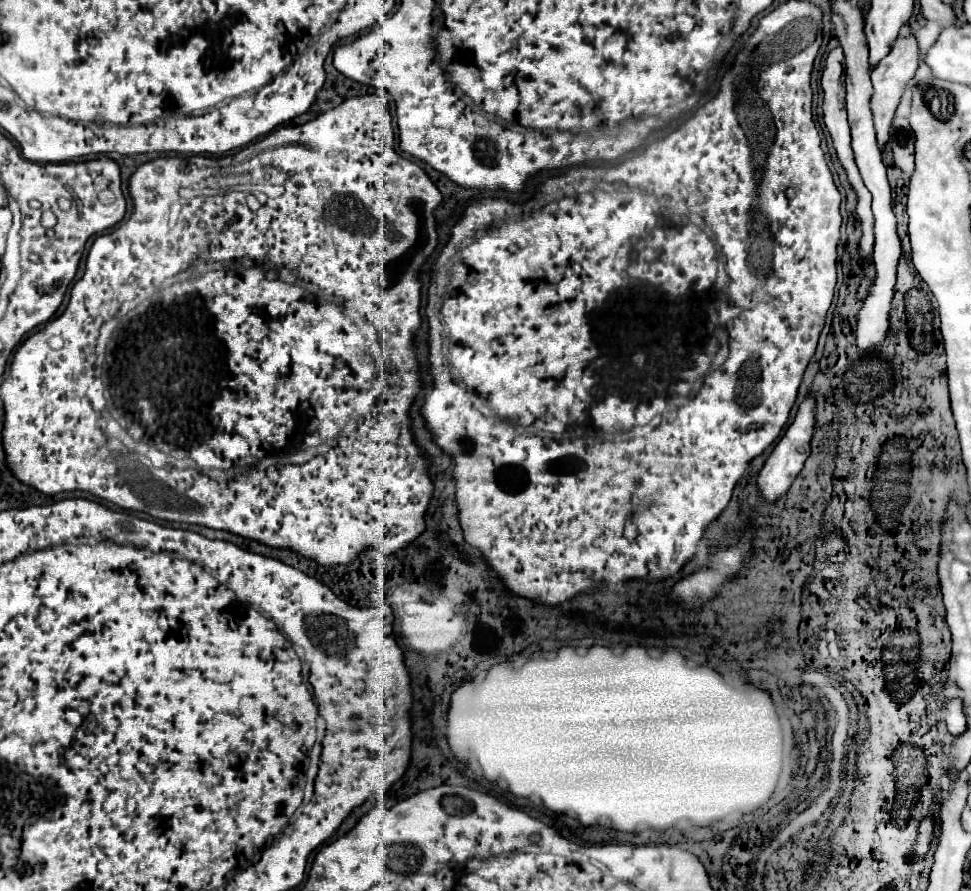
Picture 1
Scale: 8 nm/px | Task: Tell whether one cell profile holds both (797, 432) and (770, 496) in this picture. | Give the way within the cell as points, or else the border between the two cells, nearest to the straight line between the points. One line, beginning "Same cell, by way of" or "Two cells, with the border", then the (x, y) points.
Same cell, by way of (770, 491)

